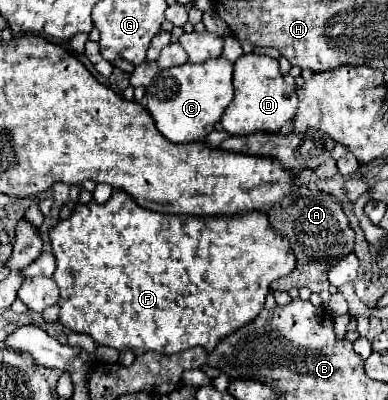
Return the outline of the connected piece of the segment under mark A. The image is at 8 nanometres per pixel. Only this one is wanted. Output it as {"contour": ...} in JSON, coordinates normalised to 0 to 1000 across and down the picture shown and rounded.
{"contour":[[[781,473],[781,493],[771,488],[760,508],[724,508],[724,518],[698,518],[688,538],[709,578],[719,578],[735,593],[740,583],[750,588],[745,613],[755,623],[755,638],[765,643],[760,673],[740,693],[704,703],[698,720],[706,728],[745,730],[755,720],[796,718],[807,733],[848,723],[843,703],[848,668],[858,668],[874,648],[910,633],[915,618],[915,583],[899,568],[899,548],[884,533],[879,503],[869,503],[858,488],[832,478]]]}

